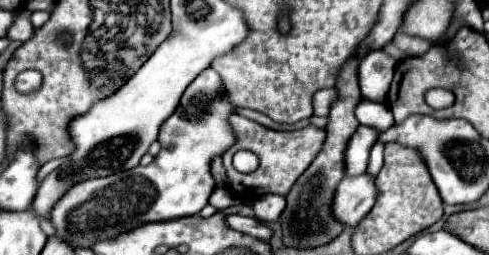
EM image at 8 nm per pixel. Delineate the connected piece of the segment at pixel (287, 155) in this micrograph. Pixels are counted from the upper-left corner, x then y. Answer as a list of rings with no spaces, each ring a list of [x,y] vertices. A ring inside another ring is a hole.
[[[232,114],[230,116],[230,124],[236,132],[236,144],[234,148],[230,148],[224,154],[224,166],[230,178],[230,190],[234,194],[242,194],[244,200],[254,200],[262,194],[286,194],[292,184],[298,180],[298,176],[310,166],[310,162],[314,160],[314,156],[320,152],[324,140],[326,140],[326,130],[316,128],[316,126],[306,126],[302,130],[294,130],[294,132],[282,132],[282,130],[268,130],[262,124],[248,120],[244,116]],[[236,150],[252,150],[258,158],[260,158],[260,166],[252,172],[252,174],[242,174],[232,166],[232,156]]]

